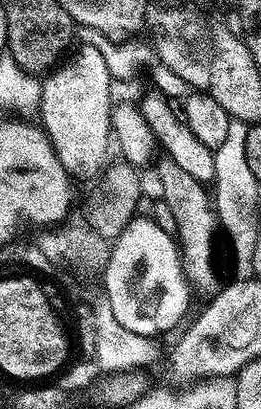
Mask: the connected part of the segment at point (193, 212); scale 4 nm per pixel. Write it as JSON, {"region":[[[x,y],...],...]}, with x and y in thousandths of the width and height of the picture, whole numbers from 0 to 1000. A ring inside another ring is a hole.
{"region":[[[613,381],[605,403],[609,452],[625,460],[617,484],[648,501],[659,518],[663,570],[690,606],[701,670],[759,724],[762,719],[785,721],[782,726],[820,724],[835,714],[847,687],[831,682],[816,638],[831,538],[812,474],[782,445],[739,438],[739,428],[720,428],[693,408],[678,408],[678,399],[663,399],[651,384]]]}

